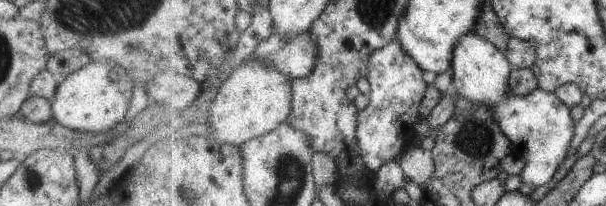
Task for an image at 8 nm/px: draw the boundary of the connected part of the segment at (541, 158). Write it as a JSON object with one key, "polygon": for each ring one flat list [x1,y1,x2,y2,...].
{"polygon":[[474,31,465,35,455,49,454,90,463,98,491,108,497,115,504,133,507,133,518,147,523,147,527,166,521,174,522,181,536,186,546,185,556,177,558,169,570,155,577,132,577,122,572,117,572,108,563,103,555,92,542,87,528,95,513,92,513,68,514,65,506,52,492,40]]}

